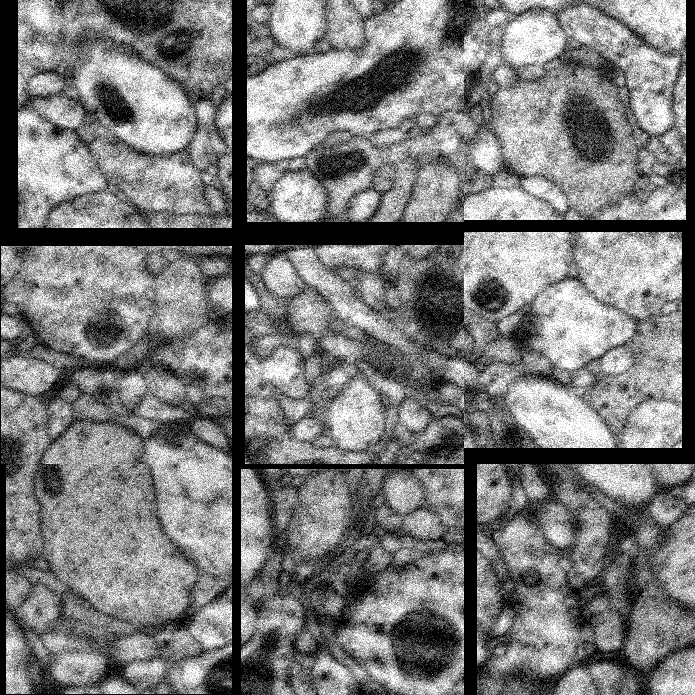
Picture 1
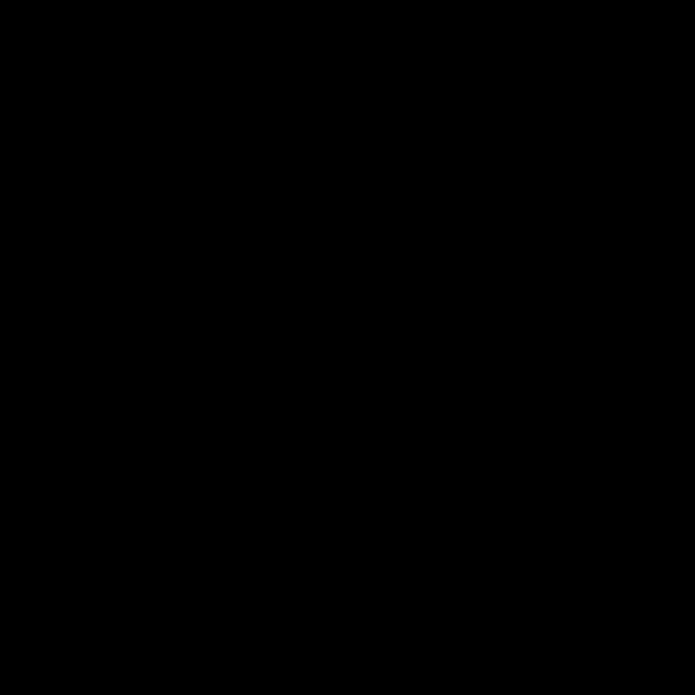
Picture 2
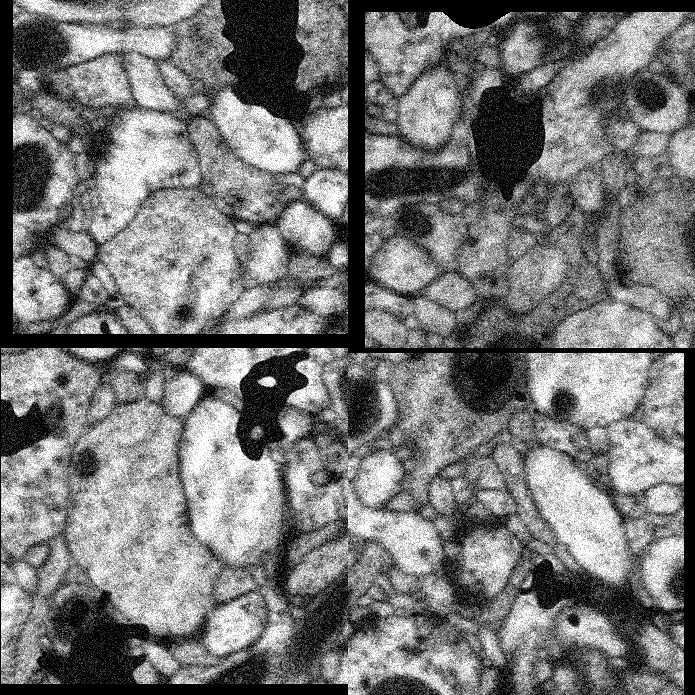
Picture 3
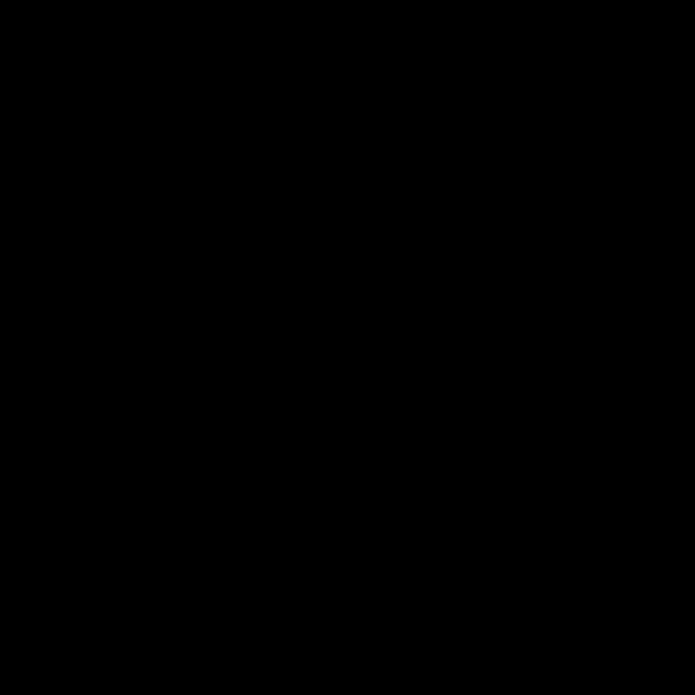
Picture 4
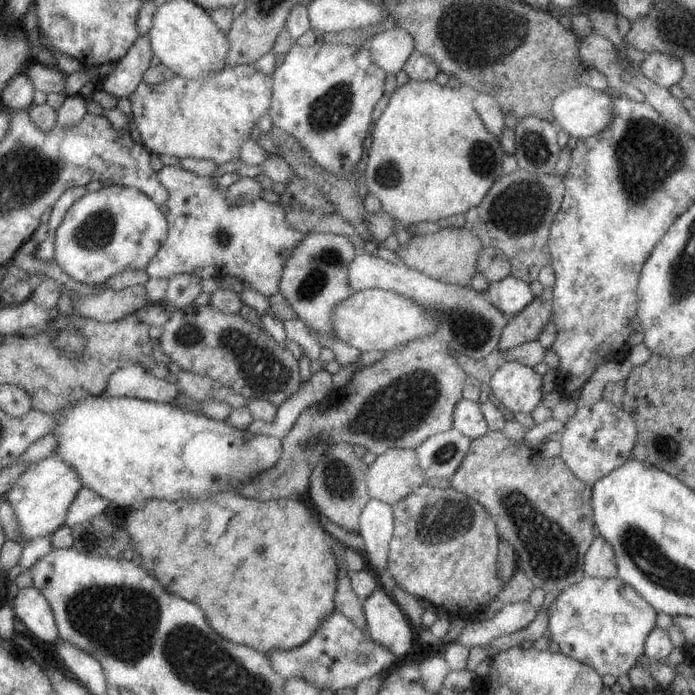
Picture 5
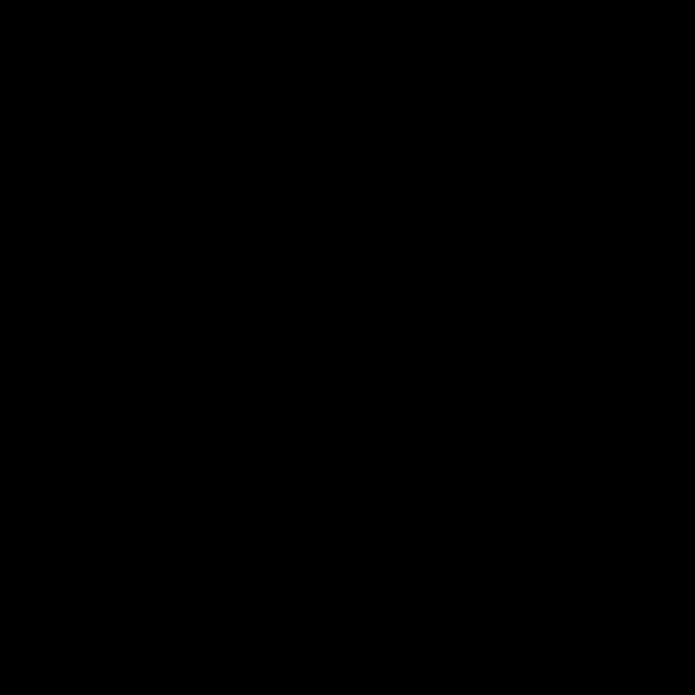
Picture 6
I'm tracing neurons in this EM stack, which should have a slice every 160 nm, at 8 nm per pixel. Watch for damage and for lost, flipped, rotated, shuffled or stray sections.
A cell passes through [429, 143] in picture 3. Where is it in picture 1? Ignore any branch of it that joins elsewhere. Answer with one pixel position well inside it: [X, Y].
[296, 20]

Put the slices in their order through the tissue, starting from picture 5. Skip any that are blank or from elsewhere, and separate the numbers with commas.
5, 1, 3

